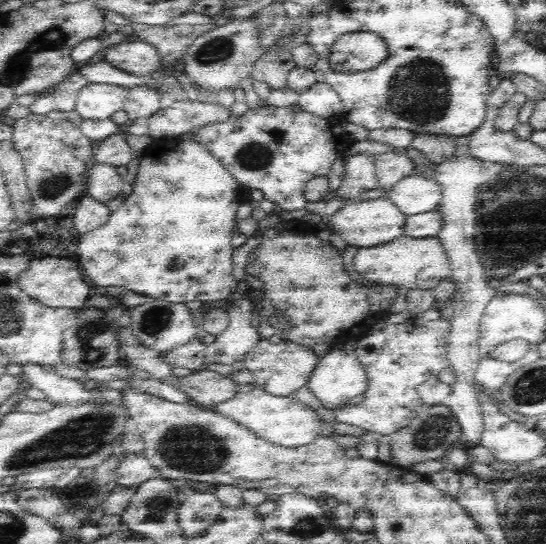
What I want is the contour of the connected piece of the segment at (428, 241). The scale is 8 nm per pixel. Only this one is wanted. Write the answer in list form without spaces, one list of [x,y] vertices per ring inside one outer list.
[[[408,235],[400,236],[388,244],[360,248],[358,256],[354,258],[354,270],[374,285],[390,285],[397,289],[406,288],[408,291],[433,290],[451,275],[447,252],[438,237],[412,238]]]

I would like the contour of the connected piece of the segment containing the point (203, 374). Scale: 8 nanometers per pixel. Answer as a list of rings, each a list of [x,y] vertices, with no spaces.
[[[205,368],[201,371],[195,371],[190,374],[190,376],[177,378],[176,385],[178,385],[182,391],[186,392],[186,395],[192,399],[194,404],[207,408],[214,408],[217,404],[232,400],[232,397],[236,396],[239,386],[239,384],[232,379],[232,375],[220,375],[220,373]]]

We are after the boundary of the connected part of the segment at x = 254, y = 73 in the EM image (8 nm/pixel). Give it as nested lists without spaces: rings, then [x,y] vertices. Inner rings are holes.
[[[291,51],[265,52],[253,64],[250,75],[254,80],[265,82],[272,90],[282,90],[287,87],[290,71],[296,67]]]

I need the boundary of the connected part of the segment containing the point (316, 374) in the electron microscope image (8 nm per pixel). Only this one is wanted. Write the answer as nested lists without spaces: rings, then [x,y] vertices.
[[[344,342],[340,349],[332,349],[320,358],[320,364],[314,368],[307,386],[311,388],[316,400],[326,410],[334,412],[340,406],[349,406],[350,400],[362,396],[368,390],[368,375],[364,365],[360,364],[356,354],[356,342]]]

